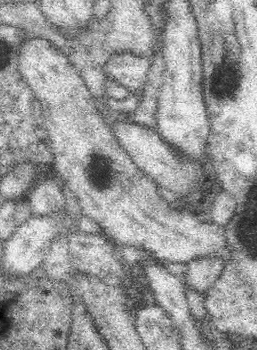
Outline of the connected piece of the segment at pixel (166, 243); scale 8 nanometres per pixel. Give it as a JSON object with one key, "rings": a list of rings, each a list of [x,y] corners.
{"rings":[[[30,39],[22,45],[18,67],[42,105],[45,132],[50,135],[47,148],[55,158],[52,172],[80,199],[73,204],[78,216],[98,223],[106,238],[122,244],[122,248],[142,248],[160,263],[187,264],[198,257],[229,257],[223,226],[204,223],[196,218],[195,211],[182,209],[158,194],[158,187],[131,161],[106,125],[80,72],[60,51],[44,39]]]}

